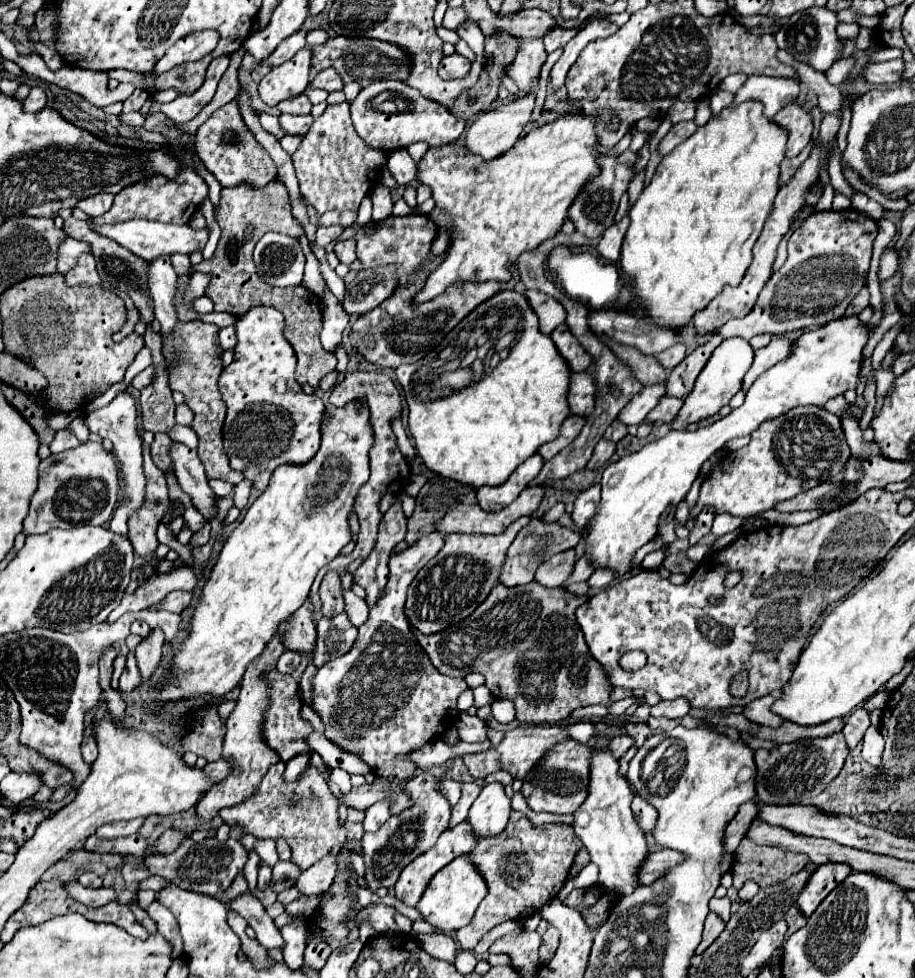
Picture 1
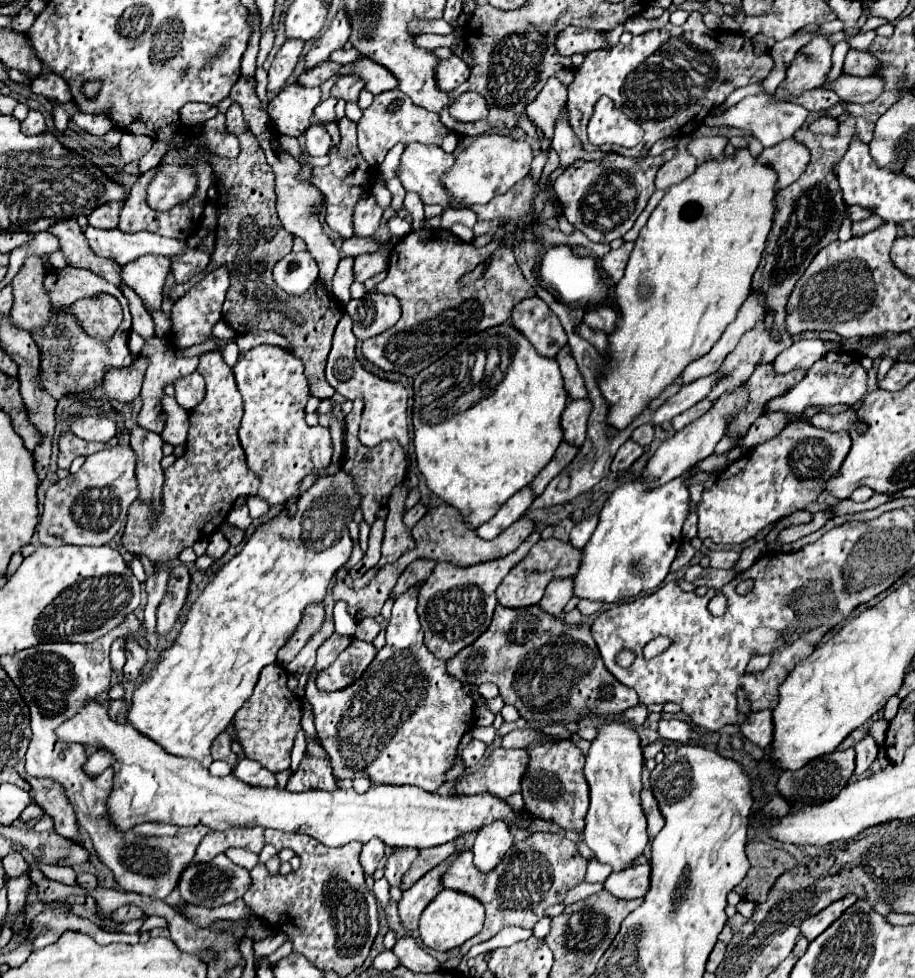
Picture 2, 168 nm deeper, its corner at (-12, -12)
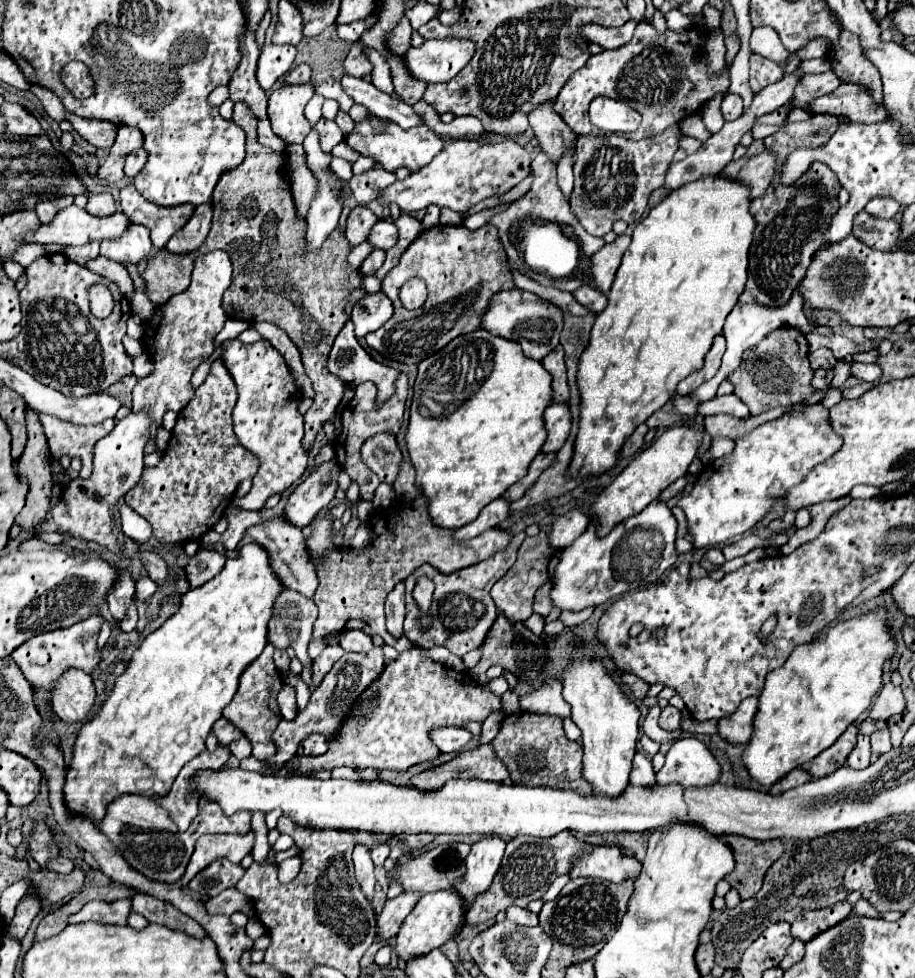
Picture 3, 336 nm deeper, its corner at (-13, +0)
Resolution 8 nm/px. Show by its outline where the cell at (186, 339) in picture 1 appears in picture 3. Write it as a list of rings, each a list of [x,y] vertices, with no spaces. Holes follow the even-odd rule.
[[[214,360],[204,384],[178,414],[178,422],[172,430],[176,442],[168,444],[156,466],[144,468],[140,484],[124,496],[124,502],[150,522],[152,534],[160,542],[178,544],[184,540],[198,540],[224,516],[236,486],[244,478],[254,478],[258,472],[256,456],[238,442],[232,430],[232,408],[236,398],[238,392],[232,376],[222,360]]]

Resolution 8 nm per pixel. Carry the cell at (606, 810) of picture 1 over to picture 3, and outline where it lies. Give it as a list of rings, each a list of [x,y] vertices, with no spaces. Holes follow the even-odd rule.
[[[576,652],[562,674],[562,696],[570,704],[572,722],[582,730],[584,778],[592,784],[594,794],[620,796],[628,786],[632,758],[638,740],[638,706],[620,690],[606,672],[604,664],[590,652]]]

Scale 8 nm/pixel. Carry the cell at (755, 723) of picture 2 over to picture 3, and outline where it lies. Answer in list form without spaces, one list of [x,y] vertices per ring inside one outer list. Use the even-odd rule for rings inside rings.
[[[744,698],[740,708],[718,722],[718,734],[728,744],[748,744],[752,736],[752,718],[758,708],[758,698]]]

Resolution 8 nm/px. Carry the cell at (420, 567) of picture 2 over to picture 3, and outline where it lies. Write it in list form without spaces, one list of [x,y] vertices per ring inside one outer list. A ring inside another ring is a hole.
[[[404,582],[396,584],[394,590],[386,598],[386,630],[394,636],[402,636],[402,622],[404,622]]]

